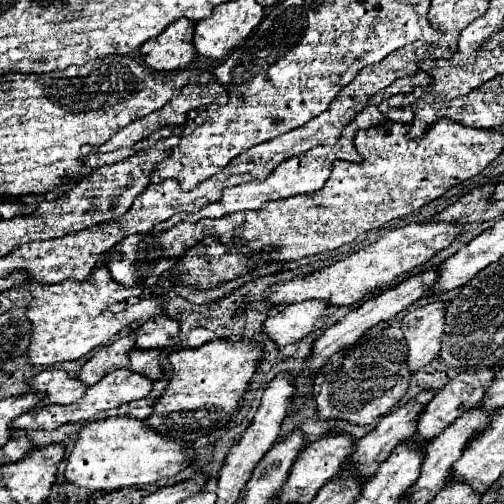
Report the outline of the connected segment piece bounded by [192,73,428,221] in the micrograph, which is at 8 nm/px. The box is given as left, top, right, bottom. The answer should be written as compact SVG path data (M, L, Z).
M418 73L414 79L412 77L404 77L398 83L394 83L390 87L378 91L376 95L370 97L368 105L350 121L350 125L346 125L342 129L342 137L340 137L340 141L336 145L332 145L332 147L328 147L328 145L312 147L306 155L298 155L298 157L292 157L292 159L284 161L282 165L278 165L270 173L270 177L266 181L252 181L252 183L244 183L244 185L238 185L238 187L224 189L222 199L218 203L214 203L214 205L204 207L198 213L192 213L192 221L202 219L202 217L224 217L224 215L228 215L232 211L240 211L240 209L260 209L266 201L276 201L276 199L286 199L286 197L292 197L292 195L302 195L302 193L314 193L314 191L318 191L326 183L326 179L330 175L332 161L336 161L336 159L346 159L346 161L358 161L360 159L362 161L362 157L354 149L354 135L356 135L358 129L368 129L368 127L374 127L374 125L380 125L382 121L386 121L386 117L378 111L380 99L384 99L384 95L386 97L392 97L396 93L406 93L406 91L412 89L412 85L426 85L426 81L428 81L428 77L424 73Z

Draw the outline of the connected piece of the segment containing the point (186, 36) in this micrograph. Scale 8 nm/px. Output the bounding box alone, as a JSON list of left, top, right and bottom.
[140,19,196,71]

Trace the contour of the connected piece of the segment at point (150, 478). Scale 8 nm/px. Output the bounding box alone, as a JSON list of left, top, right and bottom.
[66,415,188,491]

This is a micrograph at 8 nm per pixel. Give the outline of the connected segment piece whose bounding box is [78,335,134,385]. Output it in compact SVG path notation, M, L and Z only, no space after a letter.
M128 335L128 337L122 337L122 339L116 339L112 341L110 345L98 349L86 363L84 367L80 369L78 373L78 379L86 385L94 385L98 383L106 373L110 371L116 371L116 369L122 369L126 367L128 363L128 351L134 347L134 335Z

